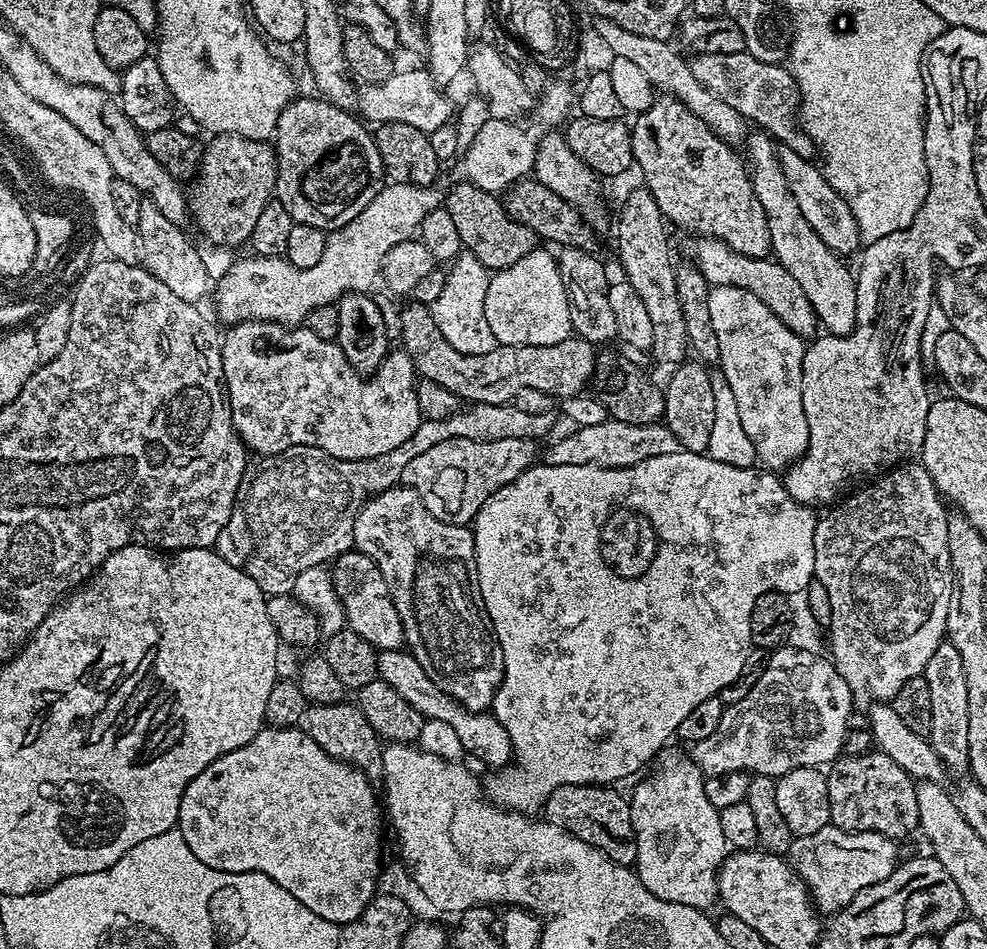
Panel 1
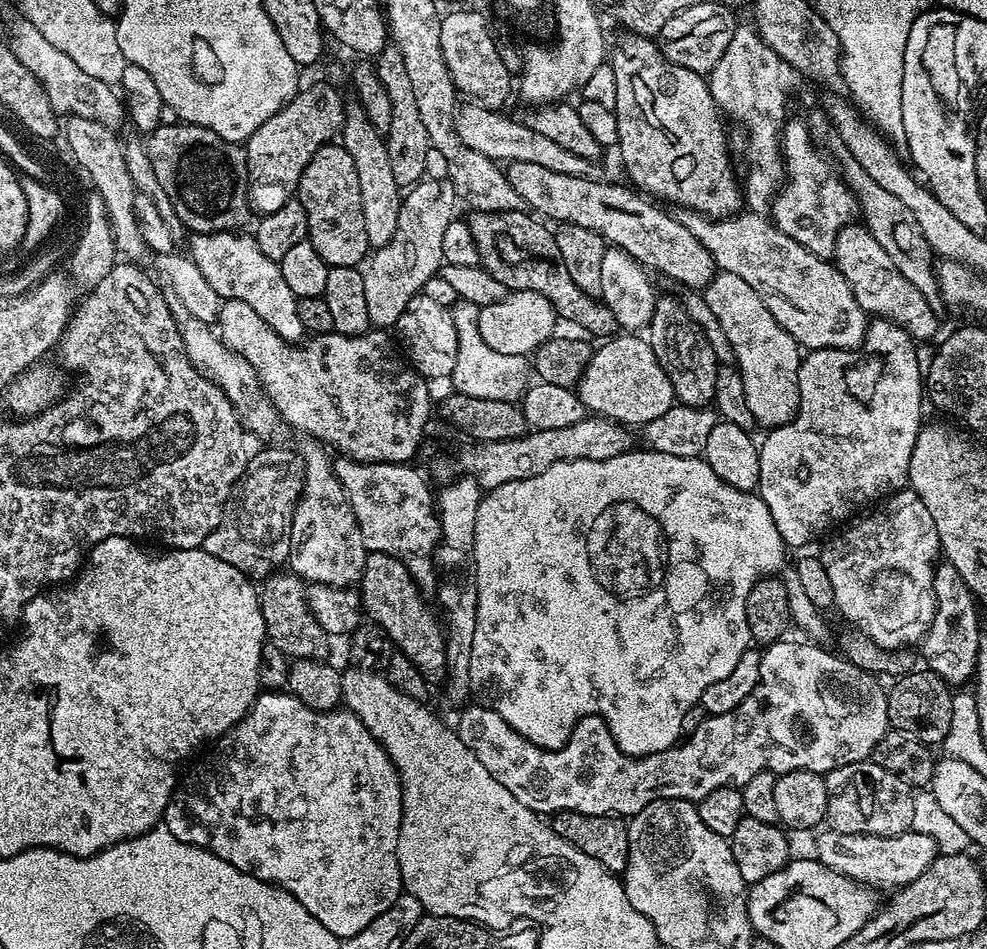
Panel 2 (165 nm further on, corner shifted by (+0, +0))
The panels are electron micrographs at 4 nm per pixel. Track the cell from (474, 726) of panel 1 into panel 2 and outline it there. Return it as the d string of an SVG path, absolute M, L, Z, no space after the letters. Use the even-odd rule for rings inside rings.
M785 638L777 640L774 644L767 645L760 657L760 684L754 686L754 690L750 690L746 702L742 702L734 710L730 710L730 714L708 716L694 731L687 733L686 738L681 739L673 744L672 747L662 750L658 754L650 754L649 756L626 755L614 742L612 732L608 729L608 723L601 716L583 716L576 723L576 729L570 734L567 744L563 744L561 748L539 748L534 746L534 742L522 738L522 734L515 732L497 712L479 702L469 703L461 711L465 712L461 714L460 721L455 721L454 727L462 738L462 742L466 742L466 746L474 754L474 758L478 758L478 762L482 762L482 766L486 766L486 770L490 770L490 774L494 774L494 778L498 782L502 782L502 786L506 786L506 790L510 790L510 794L514 794L514 798L518 798L518 802L522 802L522 806L526 806L531 812L537 814L545 814L544 812L548 812L547 814L577 812L578 814L590 814L591 816L631 818L638 815L643 808L650 806L650 802L655 800L690 800L698 802L702 798L706 798L706 794L710 794L710 790L718 790L719 788L727 788L729 786L742 786L746 782L750 782L750 778L754 778L754 774L759 772L775 772L779 774L782 772L793 772L794 770L810 770L811 772L827 774L835 768L841 768L847 764L857 764L860 760L869 759L874 746L878 746L878 738L882 738L882 734L886 734L890 727L887 716L887 691L884 688L880 689L879 682L881 683L881 681L873 673L864 672L858 666L854 666L851 660L844 659L843 655L837 654L835 651L833 651L834 653L827 652L827 647L821 646L819 643L803 643L799 644L796 640Z

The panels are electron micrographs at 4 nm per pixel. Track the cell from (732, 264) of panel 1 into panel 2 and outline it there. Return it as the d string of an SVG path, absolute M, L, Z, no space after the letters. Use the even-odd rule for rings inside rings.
M511 162L506 168L510 186L520 195L521 201L537 217L545 221L556 220L560 224L577 224L586 226L586 230L594 230L594 234L604 237L609 245L625 251L636 259L644 268L653 273L661 272L672 280L677 280L677 285L685 288L703 290L716 275L718 269L710 252L686 226L672 213L663 212L659 203L645 198L639 191L631 187L623 188L620 184L607 184L604 180L596 180L592 176L575 176L574 174L554 174L554 170L546 170L546 166L538 166L538 162Z

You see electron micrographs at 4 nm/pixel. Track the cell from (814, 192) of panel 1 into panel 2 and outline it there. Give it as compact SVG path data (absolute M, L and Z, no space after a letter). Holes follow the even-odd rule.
M853 222L841 230L832 256L837 270L842 278L846 278L850 290L854 290L854 298L865 314L872 318L893 320L917 342L932 342L937 339L937 309L922 296L914 282L906 282L898 266L890 262L890 254L886 254L886 250L878 246L874 234L870 234L863 223Z

